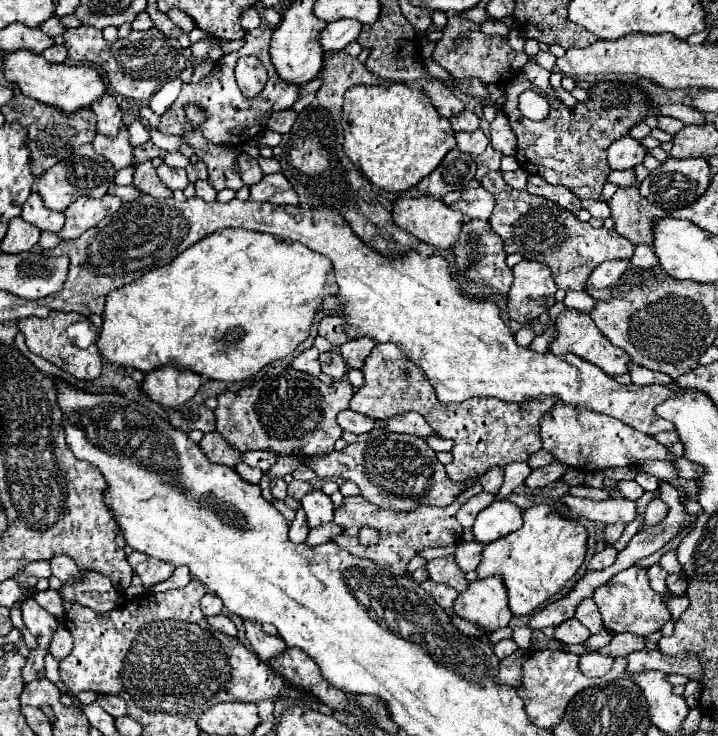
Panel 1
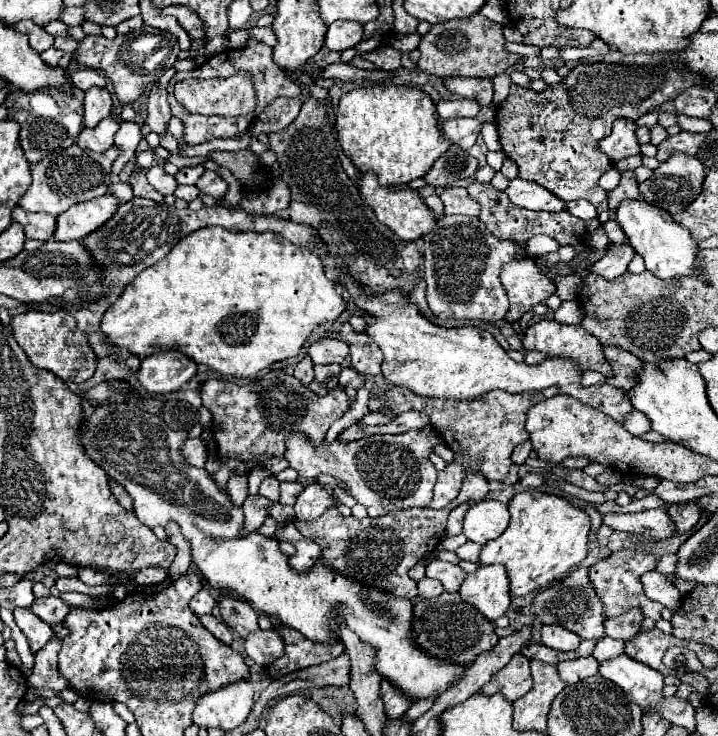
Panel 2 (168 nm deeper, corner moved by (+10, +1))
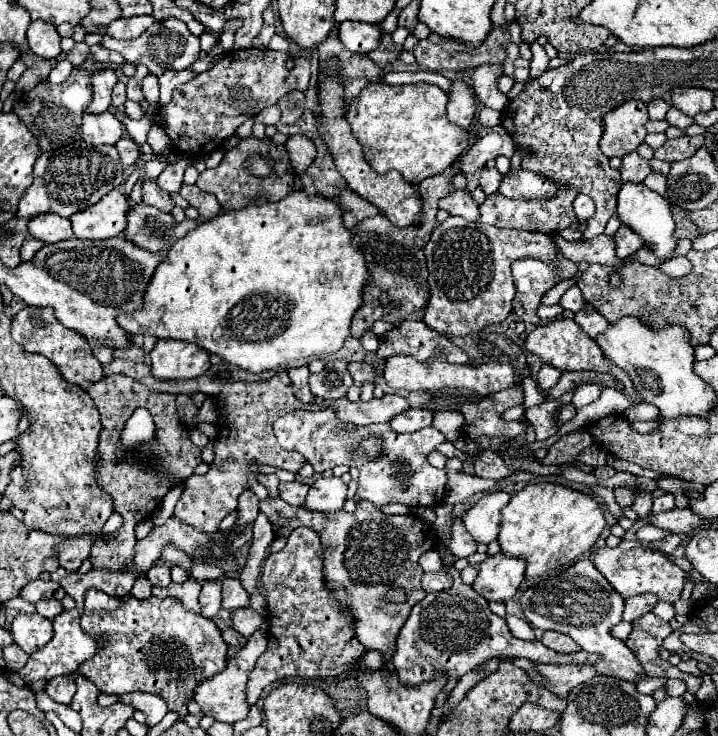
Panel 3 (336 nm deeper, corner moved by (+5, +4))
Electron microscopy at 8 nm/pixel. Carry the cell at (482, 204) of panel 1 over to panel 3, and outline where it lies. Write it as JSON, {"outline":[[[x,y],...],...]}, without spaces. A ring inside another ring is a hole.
{"outline":[[[451,191],[447,197],[443,197],[439,201],[439,209],[447,211],[449,215],[459,215],[469,221],[479,219],[479,207],[473,201],[471,193],[467,193],[467,191]]]}

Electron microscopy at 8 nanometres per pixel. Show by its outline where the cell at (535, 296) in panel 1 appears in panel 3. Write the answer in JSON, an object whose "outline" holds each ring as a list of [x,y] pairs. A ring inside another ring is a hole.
{"outline":[[[561,255],[559,261],[543,261],[527,257],[513,263],[513,281],[515,281],[515,299],[513,313],[523,323],[541,323],[537,307],[541,305],[543,295],[559,281],[577,275],[577,265]]]}

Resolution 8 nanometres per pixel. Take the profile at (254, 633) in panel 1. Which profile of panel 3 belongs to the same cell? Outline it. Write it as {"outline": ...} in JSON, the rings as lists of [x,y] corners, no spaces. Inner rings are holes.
{"outline":[[[223,579],[221,583],[223,583],[223,607],[227,611],[249,607],[249,595],[237,579]]]}

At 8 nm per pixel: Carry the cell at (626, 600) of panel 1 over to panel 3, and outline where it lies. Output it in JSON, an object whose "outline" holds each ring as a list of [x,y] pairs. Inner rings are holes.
{"outline":[[[621,539],[621,543],[615,549],[603,547],[603,549],[593,549],[591,551],[591,561],[593,565],[607,577],[607,581],[615,587],[615,591],[627,599],[639,593],[655,593],[661,601],[675,603],[681,597],[683,585],[685,585],[685,571],[673,565],[669,559],[665,559],[663,553],[645,547],[641,541],[627,541]]]}

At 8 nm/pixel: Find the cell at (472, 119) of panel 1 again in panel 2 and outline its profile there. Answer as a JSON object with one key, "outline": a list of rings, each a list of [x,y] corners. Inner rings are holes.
{"outline":[[[460,98],[459,100],[440,100],[436,104],[436,110],[438,110],[438,116],[442,120],[451,118],[462,117],[475,117],[480,108],[474,100],[466,100],[466,98]]]}

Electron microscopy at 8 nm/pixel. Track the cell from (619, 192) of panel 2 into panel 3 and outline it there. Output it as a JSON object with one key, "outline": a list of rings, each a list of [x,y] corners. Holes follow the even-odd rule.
{"outline":[[[631,151],[631,153],[627,153],[627,155],[623,155],[623,159],[621,159],[623,163],[621,163],[621,179],[627,183],[627,181],[631,181],[631,183],[641,183],[649,173],[651,173],[651,167],[649,167],[649,161],[647,159],[643,159],[643,157],[639,157],[639,153],[637,151]]]}

